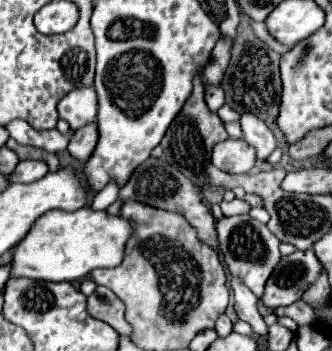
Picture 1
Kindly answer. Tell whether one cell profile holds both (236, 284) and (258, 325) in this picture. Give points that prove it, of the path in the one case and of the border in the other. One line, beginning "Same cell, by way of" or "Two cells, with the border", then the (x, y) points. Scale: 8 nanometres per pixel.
Same cell, by way of (247, 305)

